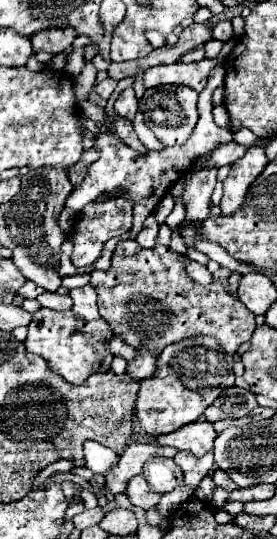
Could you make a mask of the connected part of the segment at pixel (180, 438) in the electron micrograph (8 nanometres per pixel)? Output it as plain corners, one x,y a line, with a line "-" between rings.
196,420
184,428
178,428
176,432
158,436
156,442
160,446
174,446
178,450
188,450
194,456
204,456
206,452
212,450
214,438
216,438
216,432
212,424
206,420

